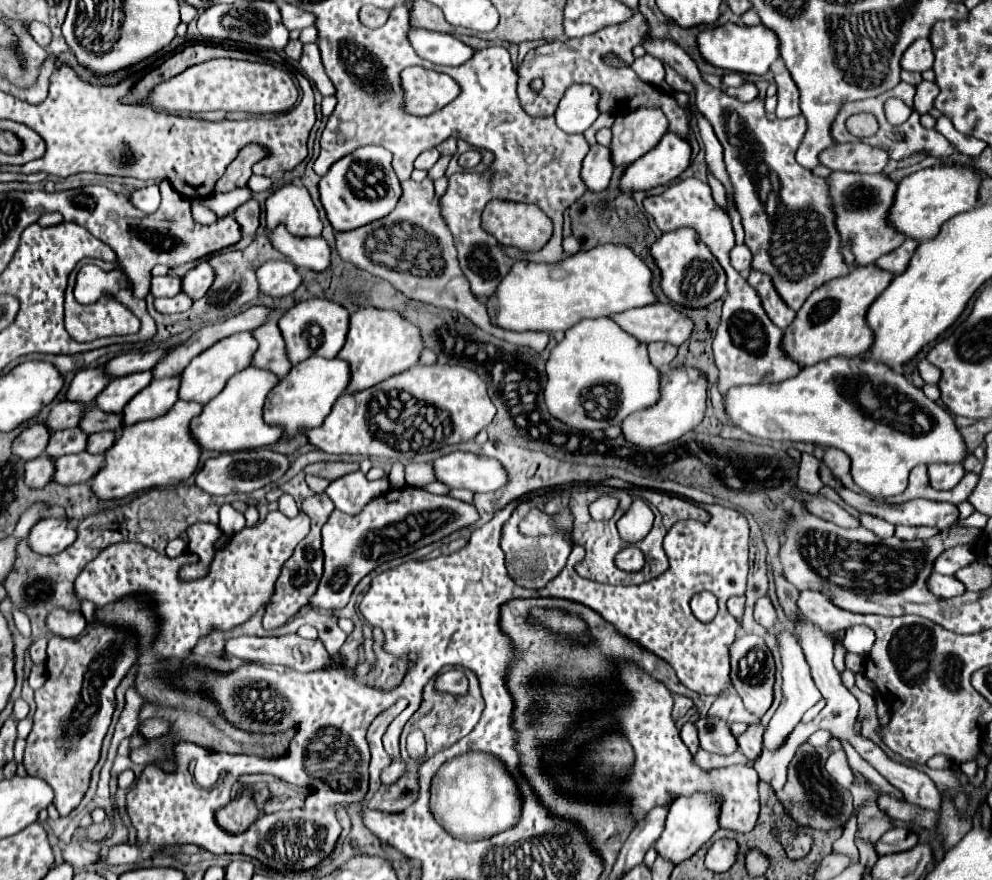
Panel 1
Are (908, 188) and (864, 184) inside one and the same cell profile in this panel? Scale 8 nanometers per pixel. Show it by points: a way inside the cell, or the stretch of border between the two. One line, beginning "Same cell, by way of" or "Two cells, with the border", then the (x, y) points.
Two cells, with the border (898, 183), (894, 201), (888, 210), (885, 223), (888, 225), (888, 228), (895, 230), (897, 233), (900, 233), (900, 236), (905, 236), (906, 238)

